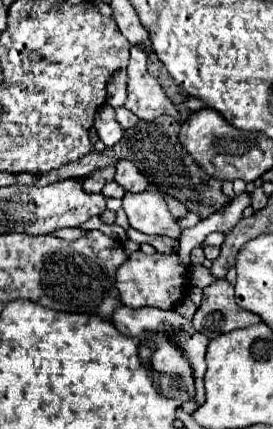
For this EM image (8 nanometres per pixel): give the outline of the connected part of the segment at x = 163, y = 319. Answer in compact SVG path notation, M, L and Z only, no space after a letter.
M119 307L113 313L113 325L127 337L137 337L145 331L155 331L155 333L165 333L179 349L181 353L185 353L185 357L189 357L189 363L193 365L193 379L195 379L195 391L197 391L197 405L201 405L203 401L203 375L205 375L205 351L209 345L209 339L203 333L197 333L197 329L193 329L191 319L179 315L175 309L171 311L161 311L161 309L153 309L153 307L141 307L141 309L129 309L129 307Z

